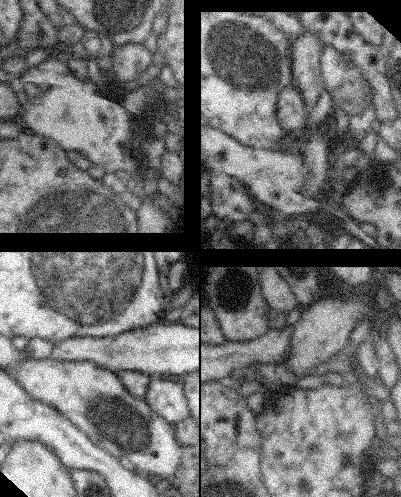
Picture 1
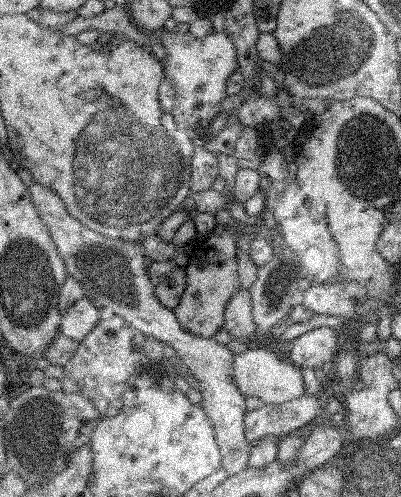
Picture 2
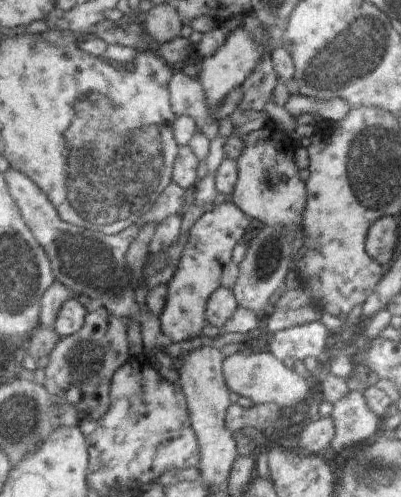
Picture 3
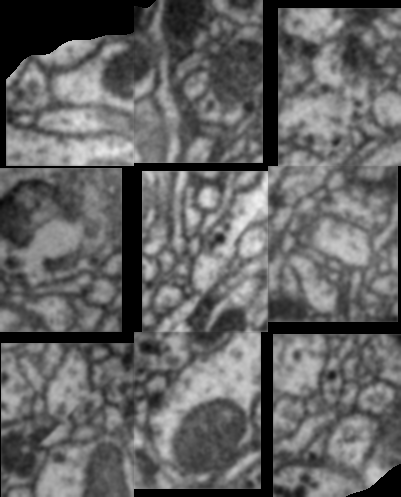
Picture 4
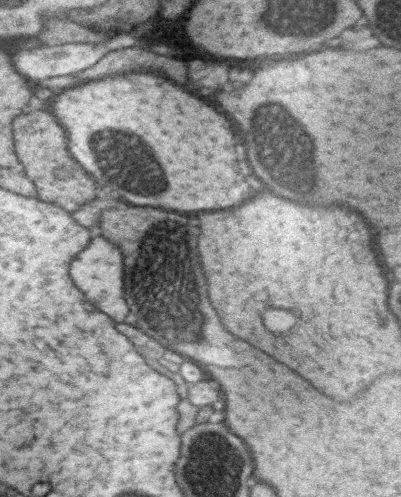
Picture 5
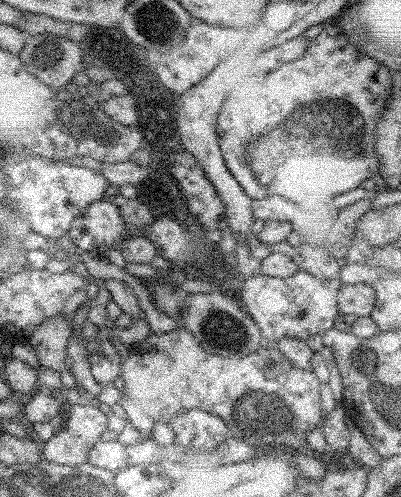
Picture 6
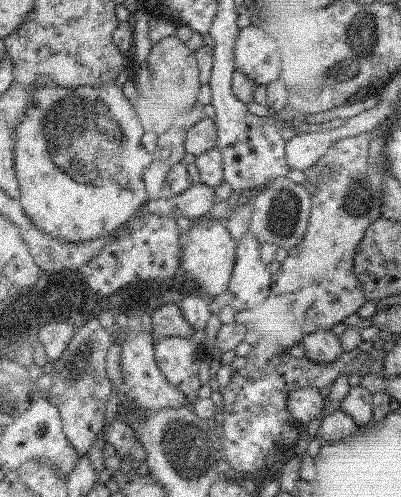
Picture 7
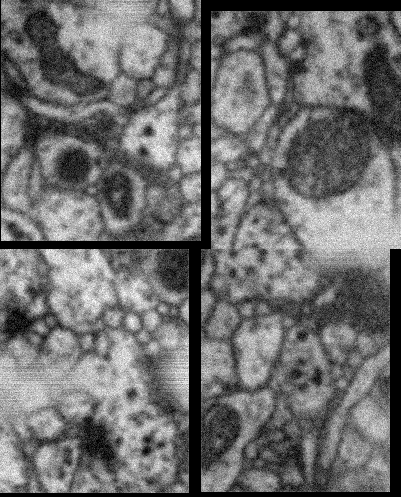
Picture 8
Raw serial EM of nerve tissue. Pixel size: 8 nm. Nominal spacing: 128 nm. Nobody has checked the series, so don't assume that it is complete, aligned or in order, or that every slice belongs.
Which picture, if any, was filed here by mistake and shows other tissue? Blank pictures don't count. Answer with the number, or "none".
5

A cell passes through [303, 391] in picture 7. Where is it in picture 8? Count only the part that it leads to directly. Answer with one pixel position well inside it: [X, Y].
[75, 407]

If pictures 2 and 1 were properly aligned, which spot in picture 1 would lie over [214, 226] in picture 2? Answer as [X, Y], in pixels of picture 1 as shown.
[177, 220]

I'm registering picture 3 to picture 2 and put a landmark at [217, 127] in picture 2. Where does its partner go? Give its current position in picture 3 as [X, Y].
[231, 132]

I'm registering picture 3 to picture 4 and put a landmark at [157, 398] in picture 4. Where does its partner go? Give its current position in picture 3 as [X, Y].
[313, 150]

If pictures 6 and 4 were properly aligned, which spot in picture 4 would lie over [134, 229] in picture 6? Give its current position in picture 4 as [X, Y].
[265, 191]

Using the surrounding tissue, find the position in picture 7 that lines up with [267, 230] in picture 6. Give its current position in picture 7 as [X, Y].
[181, 182]

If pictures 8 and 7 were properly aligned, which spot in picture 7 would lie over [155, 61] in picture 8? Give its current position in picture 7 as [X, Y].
[245, 69]

